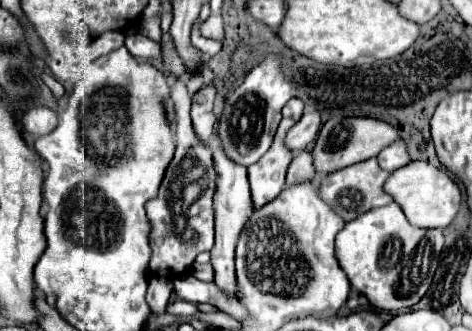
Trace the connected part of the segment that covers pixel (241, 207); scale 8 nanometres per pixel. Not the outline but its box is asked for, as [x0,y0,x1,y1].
[211,127,251,293]

